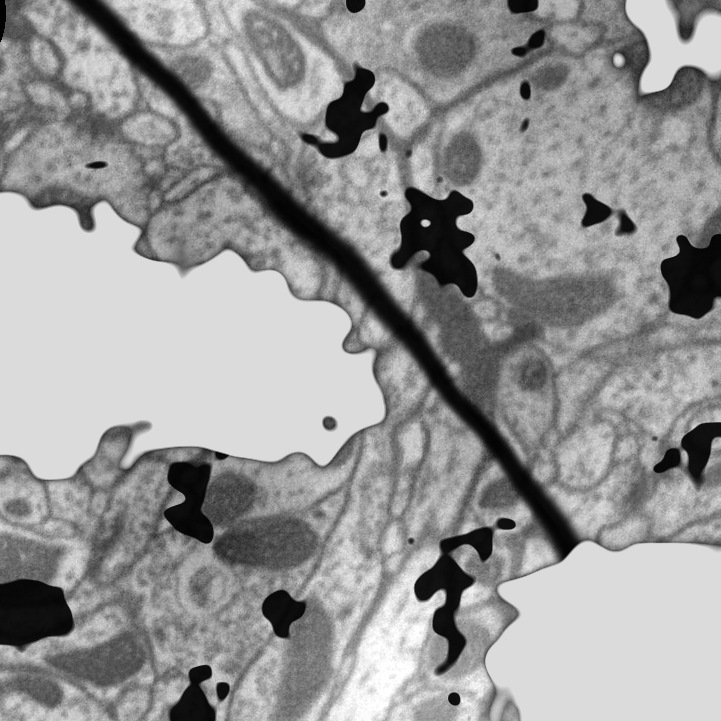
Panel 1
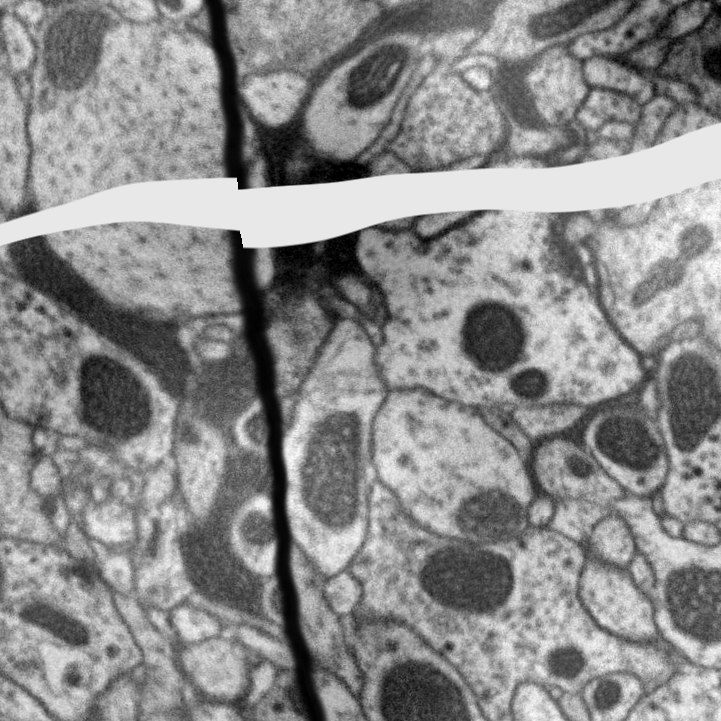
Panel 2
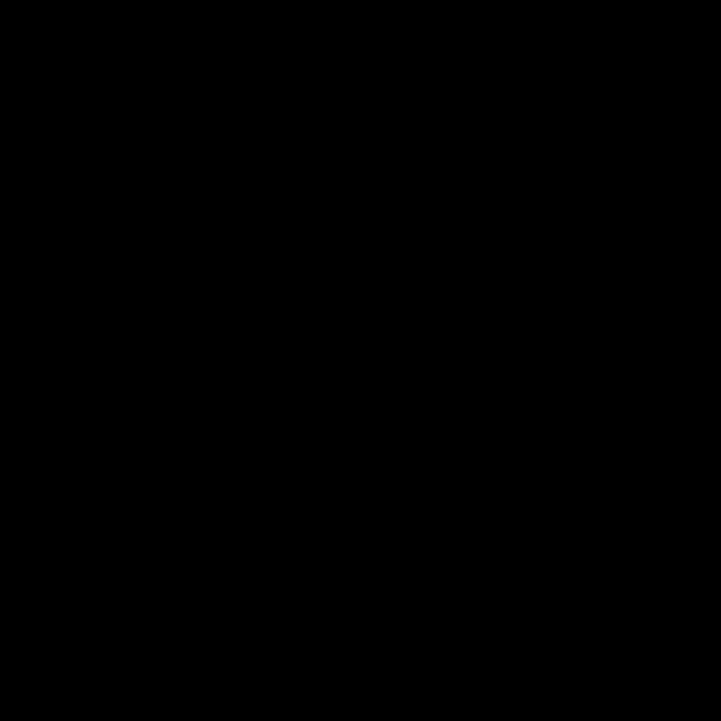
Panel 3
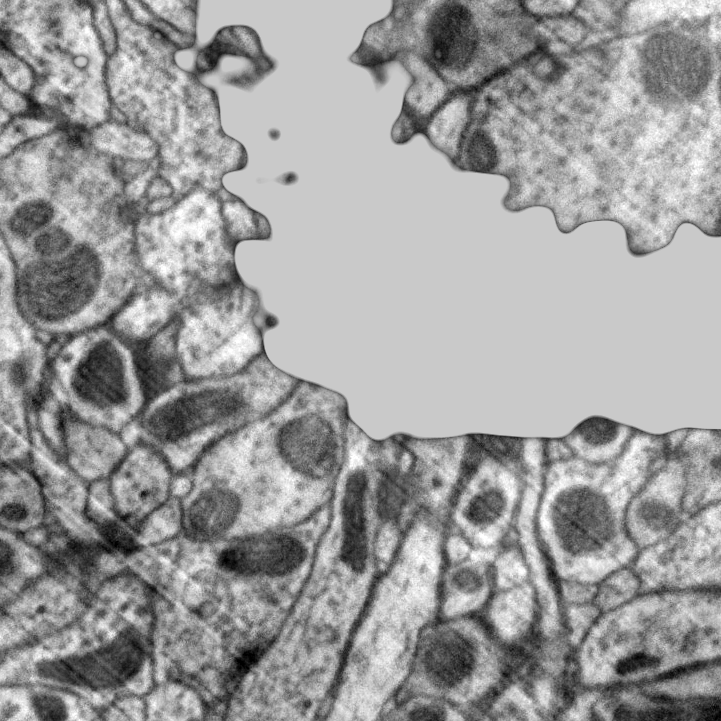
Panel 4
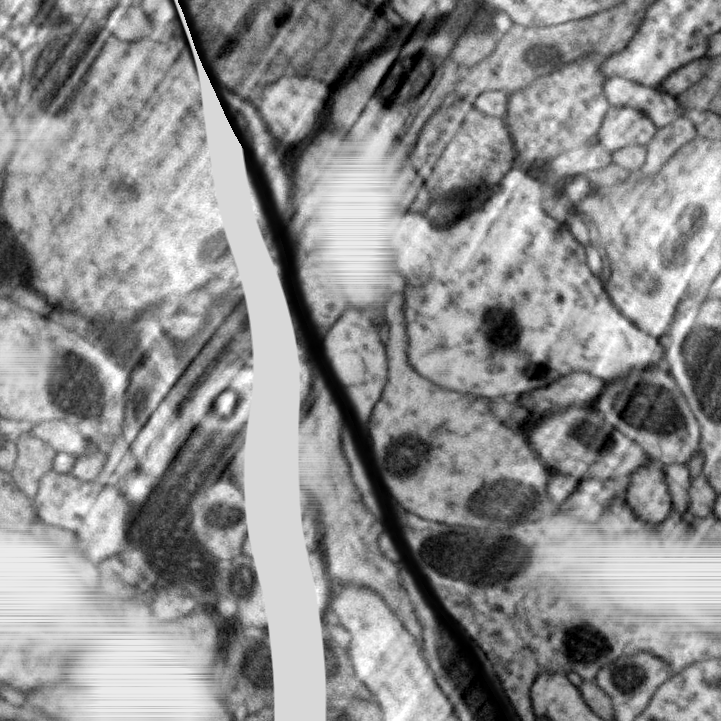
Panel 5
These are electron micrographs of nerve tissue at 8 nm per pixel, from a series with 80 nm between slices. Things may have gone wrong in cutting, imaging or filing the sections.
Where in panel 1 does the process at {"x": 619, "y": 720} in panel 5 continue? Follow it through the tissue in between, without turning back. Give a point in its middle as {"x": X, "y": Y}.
{"x": 104, "y": 652}

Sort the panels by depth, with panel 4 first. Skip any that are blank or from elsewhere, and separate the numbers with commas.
4, 1, 5, 2

